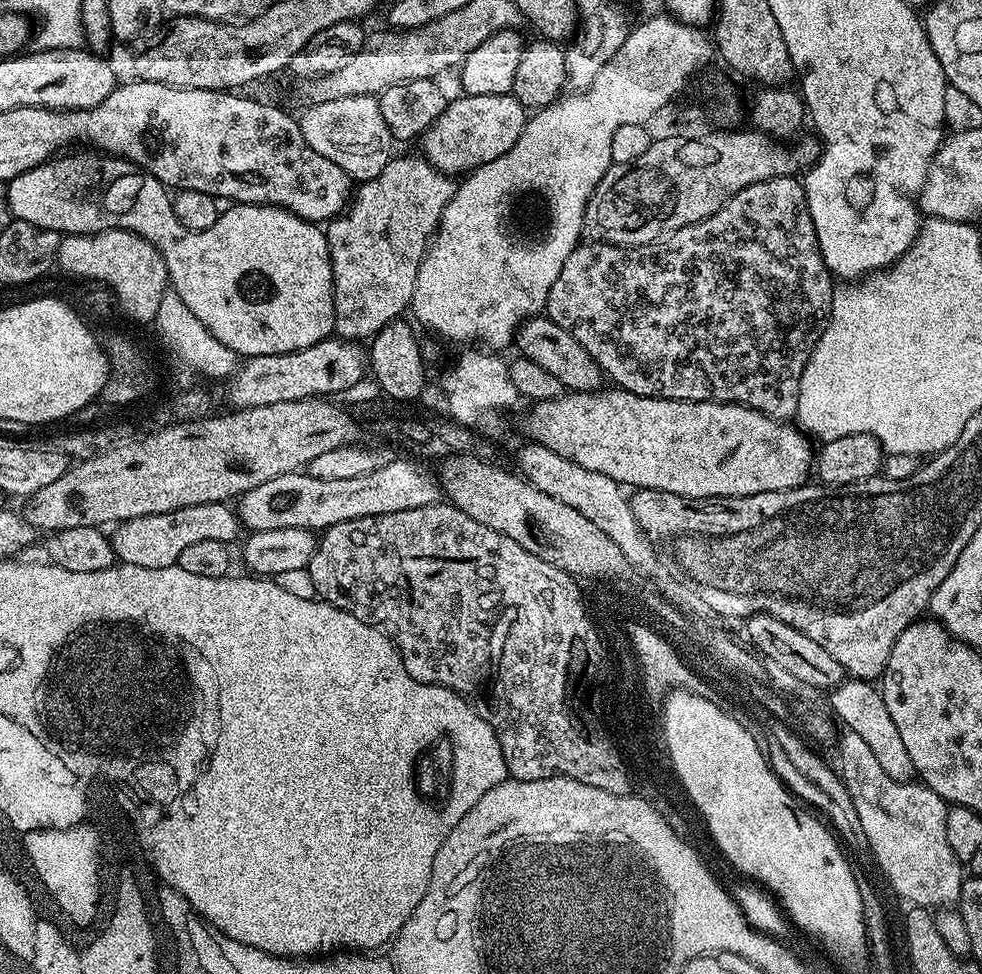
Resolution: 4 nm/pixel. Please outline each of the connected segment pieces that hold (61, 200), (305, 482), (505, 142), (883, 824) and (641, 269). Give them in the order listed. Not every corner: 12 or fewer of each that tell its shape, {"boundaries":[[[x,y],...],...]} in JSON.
{"boundaries":[[[99,150],[7,181],[15,219],[121,228],[247,358],[333,335],[325,229],[233,203],[186,230],[161,180]],[[412,460],[322,482],[287,472],[239,497],[249,533],[428,510]],[[511,94],[457,96],[424,131],[439,172],[467,174],[518,142]],[[859,734],[838,773],[879,871],[909,905],[955,905],[949,805],[890,778]],[[804,185],[637,248],[546,315],[625,392],[796,414],[834,277]]]}

